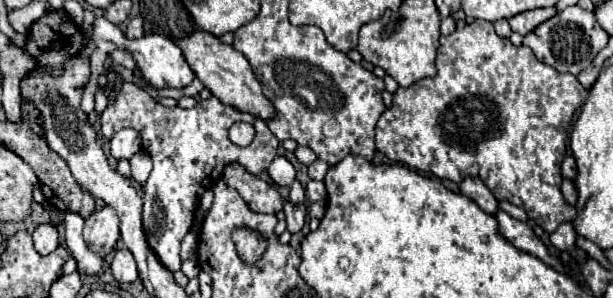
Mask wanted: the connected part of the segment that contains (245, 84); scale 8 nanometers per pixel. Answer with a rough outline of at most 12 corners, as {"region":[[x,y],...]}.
{"region":[[207,31],[175,39],[219,101],[273,113],[249,61]]}

